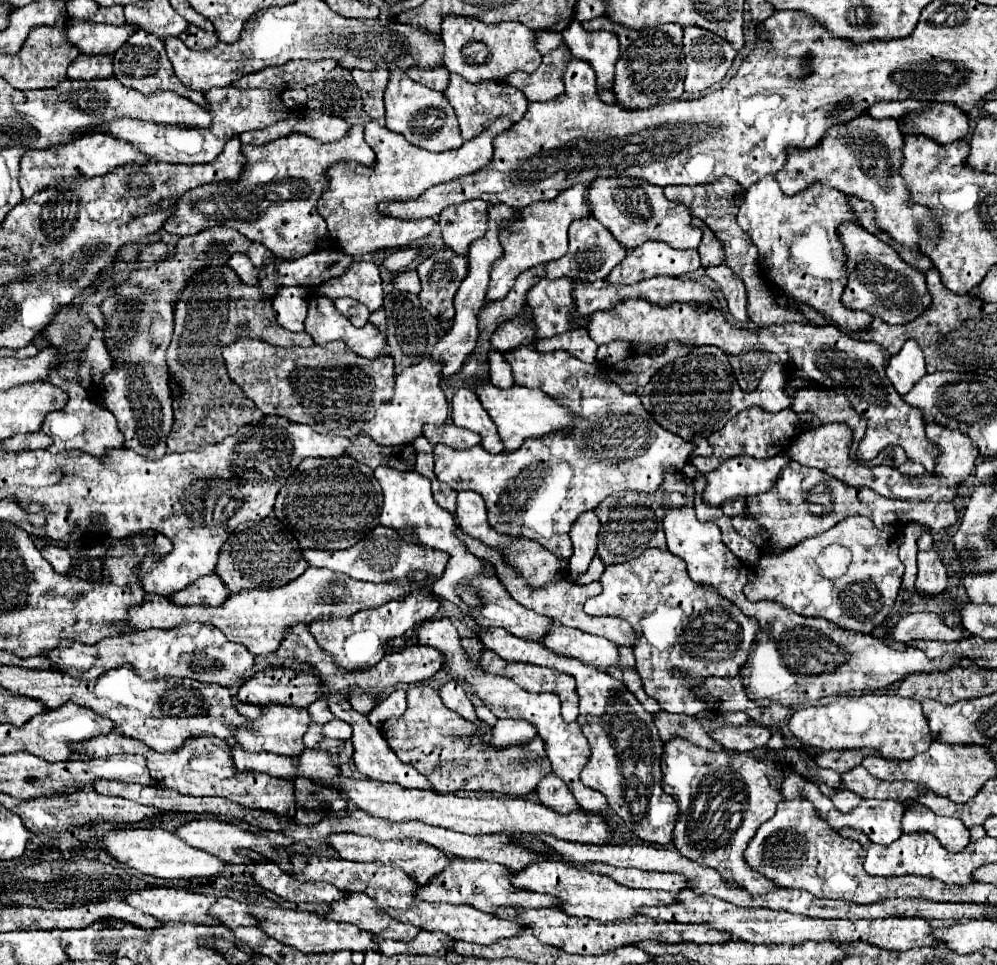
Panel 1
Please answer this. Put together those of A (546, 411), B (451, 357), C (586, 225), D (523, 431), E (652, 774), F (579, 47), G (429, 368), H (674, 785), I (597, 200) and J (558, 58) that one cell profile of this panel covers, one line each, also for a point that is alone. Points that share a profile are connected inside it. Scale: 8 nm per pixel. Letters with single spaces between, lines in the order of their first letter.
A D
B
C
E
F
G
H
I
J

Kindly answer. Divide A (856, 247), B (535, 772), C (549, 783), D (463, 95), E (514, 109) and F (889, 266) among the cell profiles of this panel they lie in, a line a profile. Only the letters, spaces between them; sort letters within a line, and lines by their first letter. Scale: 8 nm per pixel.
A F
B
C
D E

